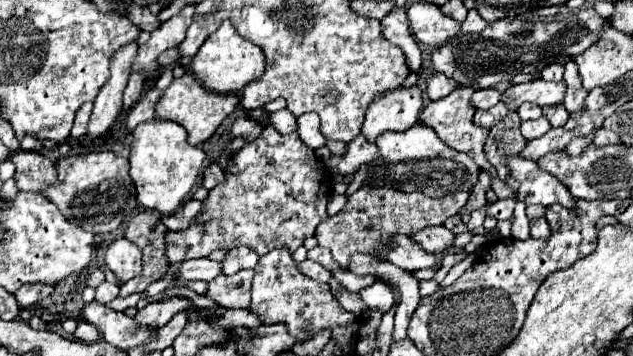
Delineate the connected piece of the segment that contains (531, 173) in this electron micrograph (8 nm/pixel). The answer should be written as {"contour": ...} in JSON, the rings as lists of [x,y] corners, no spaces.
{"contour":[[[510,155],[506,161],[510,167],[510,175],[520,181],[518,201],[526,205],[540,203],[544,207],[550,207],[552,203],[560,203],[576,211],[576,201],[572,199],[568,187],[564,187],[564,183],[560,183],[554,175],[540,171],[534,161],[522,159],[518,155]]]}

